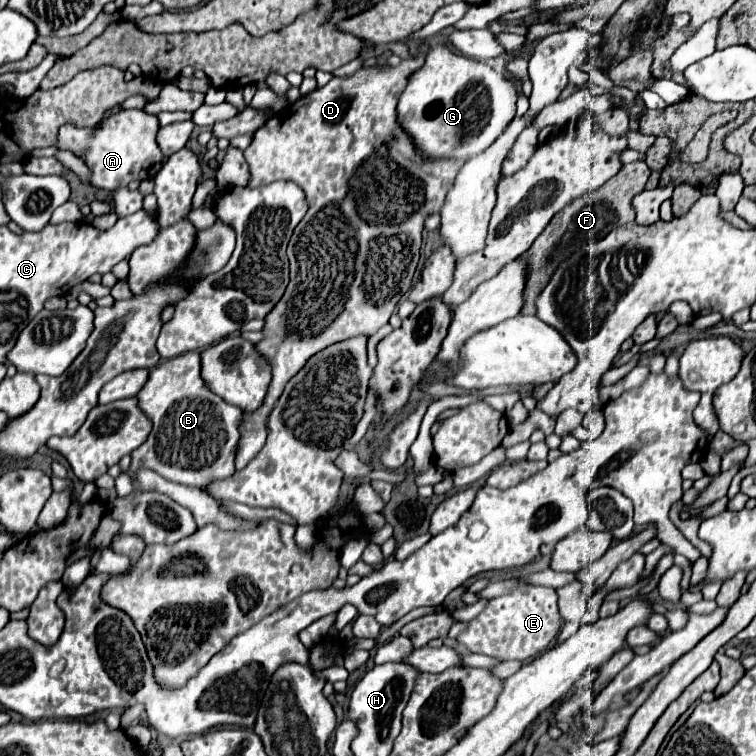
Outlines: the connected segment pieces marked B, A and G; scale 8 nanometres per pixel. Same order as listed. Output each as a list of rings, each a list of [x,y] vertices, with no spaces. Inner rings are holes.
[[[188,351],[150,369],[146,385],[136,395],[138,407],[152,421],[152,431],[144,445],[132,451],[130,471],[136,475],[140,465],[158,471],[168,481],[204,489],[212,479],[226,479],[234,473],[234,451],[240,439],[240,409],[224,403],[204,387],[200,377],[200,353]]]
[[[122,109],[106,119],[98,131],[62,125],[58,133],[58,149],[70,149],[74,155],[84,153],[84,161],[92,169],[92,185],[116,189],[126,187],[130,181],[154,179],[160,167],[164,167],[168,157],[164,157],[156,143],[158,129],[160,123],[156,115],[150,115],[144,109]]]
[[[434,47],[420,69],[408,77],[408,87],[398,101],[398,123],[410,135],[422,159],[470,159],[490,147],[516,115],[516,85],[486,63]]]

